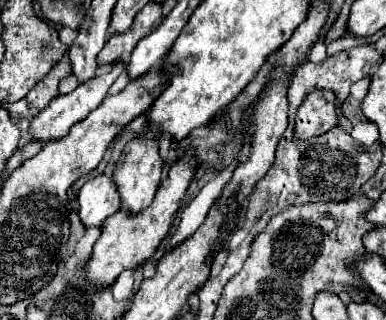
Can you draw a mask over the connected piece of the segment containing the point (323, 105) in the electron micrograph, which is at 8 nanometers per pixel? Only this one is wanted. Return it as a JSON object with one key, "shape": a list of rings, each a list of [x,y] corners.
{"shape":[[[312,91],[296,111],[294,137],[304,141],[318,137],[338,123],[338,107],[332,91]]]}

